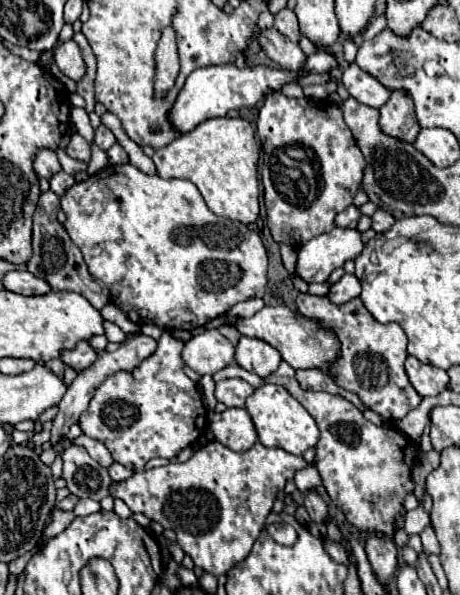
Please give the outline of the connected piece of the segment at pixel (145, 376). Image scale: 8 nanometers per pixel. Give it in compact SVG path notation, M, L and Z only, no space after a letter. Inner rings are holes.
M164 331L158 349L134 371L118 371L108 377L80 417L84 435L102 441L112 459L130 471L144 469L152 457L174 459L206 431L206 407L196 383L182 369L182 347L180 339Z

